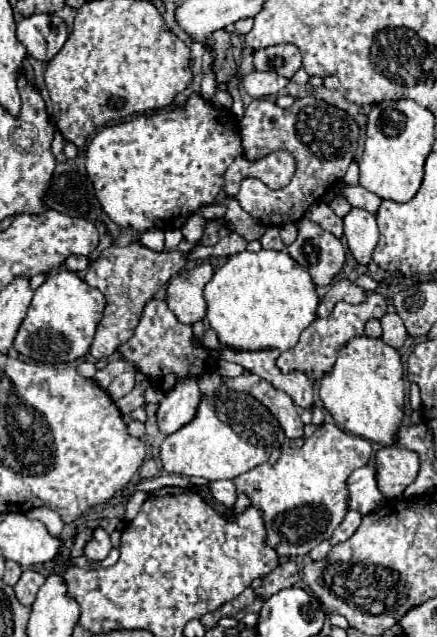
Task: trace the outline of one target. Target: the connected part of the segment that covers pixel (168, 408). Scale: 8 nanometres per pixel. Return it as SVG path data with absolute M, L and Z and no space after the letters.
M185 378L165 392L157 408L157 424L163 434L177 432L191 416L195 416L195 404L199 404L199 388L195 378Z

